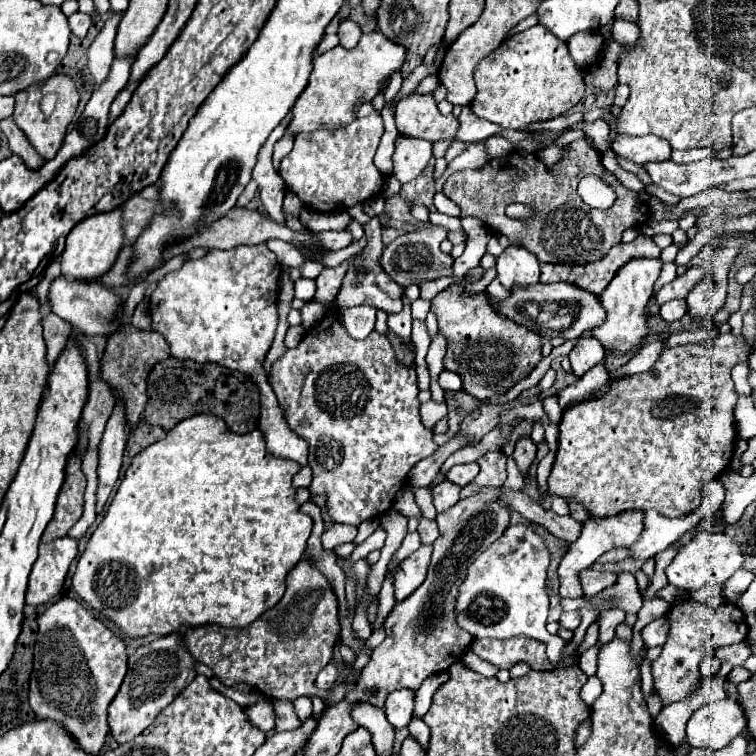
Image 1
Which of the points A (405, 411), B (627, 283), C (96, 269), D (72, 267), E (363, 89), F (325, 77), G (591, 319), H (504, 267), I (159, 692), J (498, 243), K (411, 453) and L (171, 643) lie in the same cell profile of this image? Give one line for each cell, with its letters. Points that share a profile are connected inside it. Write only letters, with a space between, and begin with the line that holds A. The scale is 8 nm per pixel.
A K
B
C D
E F
G
H
I L
J

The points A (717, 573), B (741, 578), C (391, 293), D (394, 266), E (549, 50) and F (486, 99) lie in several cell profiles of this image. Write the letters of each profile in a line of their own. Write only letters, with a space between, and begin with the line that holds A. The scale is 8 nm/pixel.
A
B
C
D
E F

